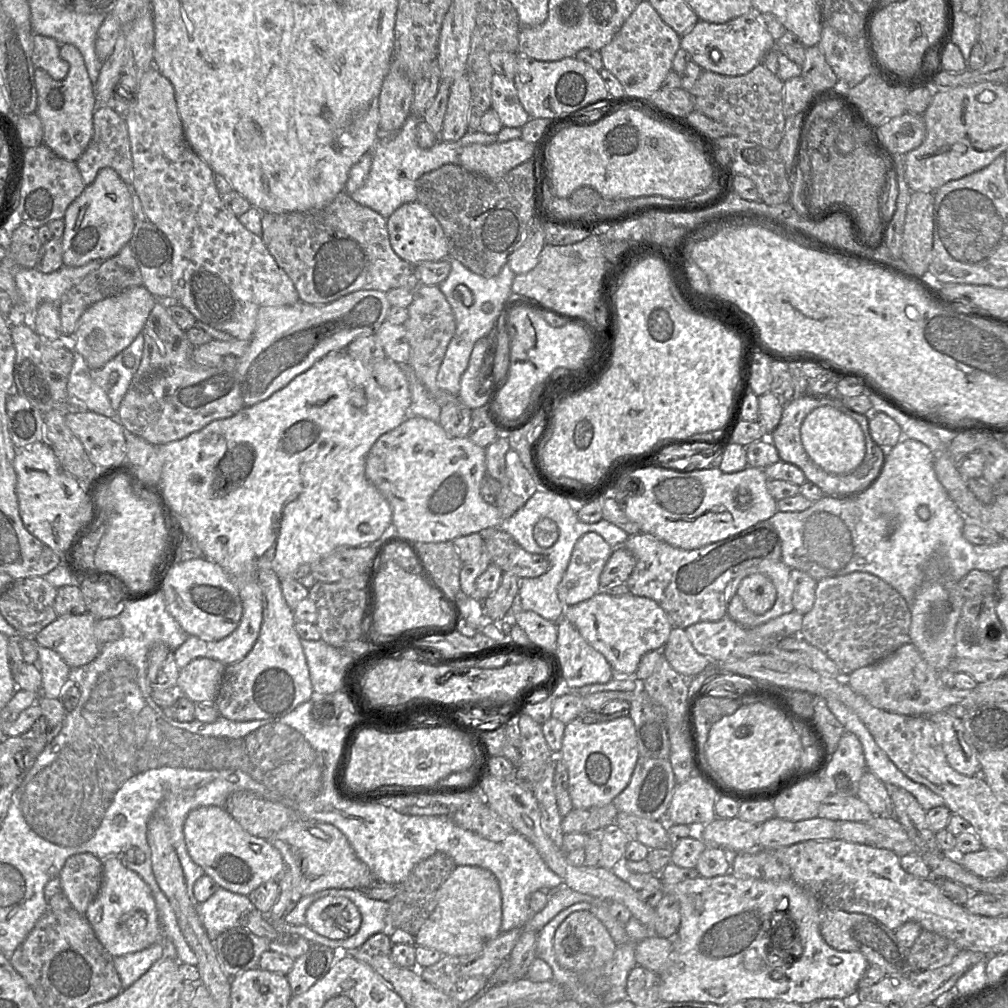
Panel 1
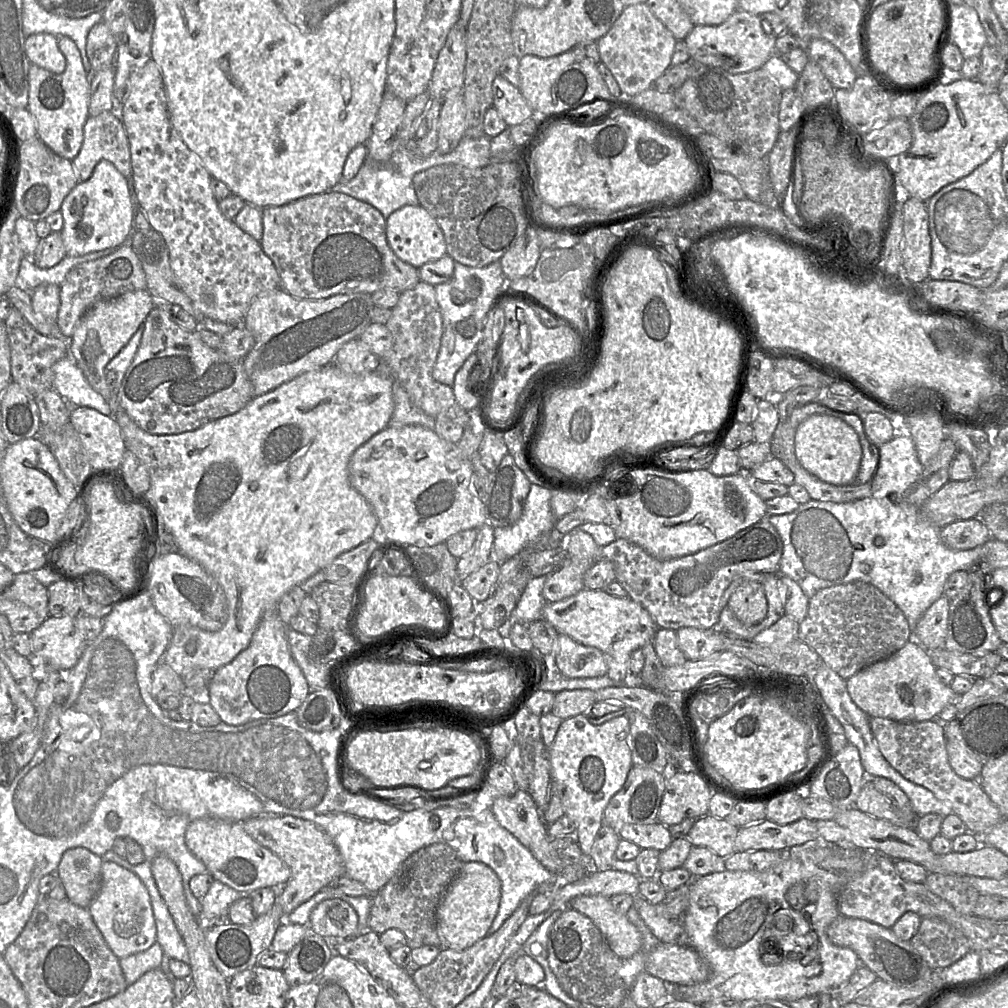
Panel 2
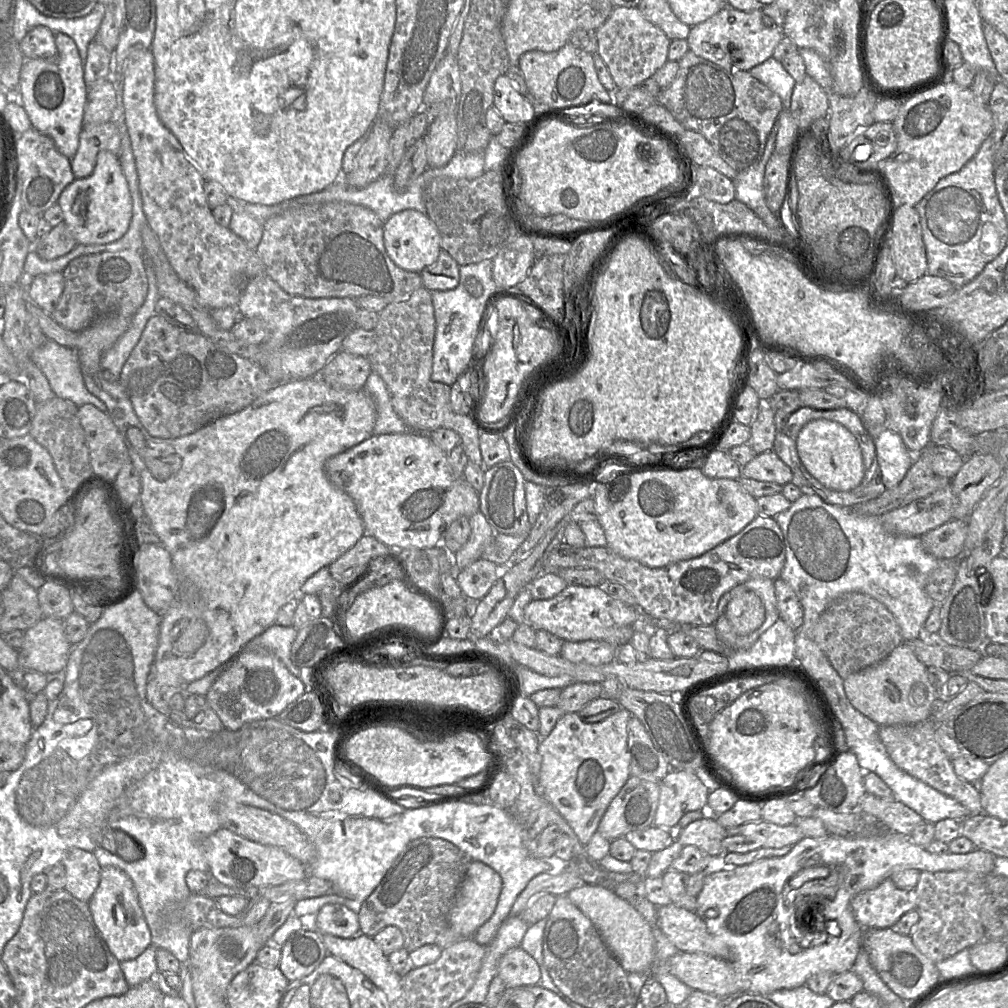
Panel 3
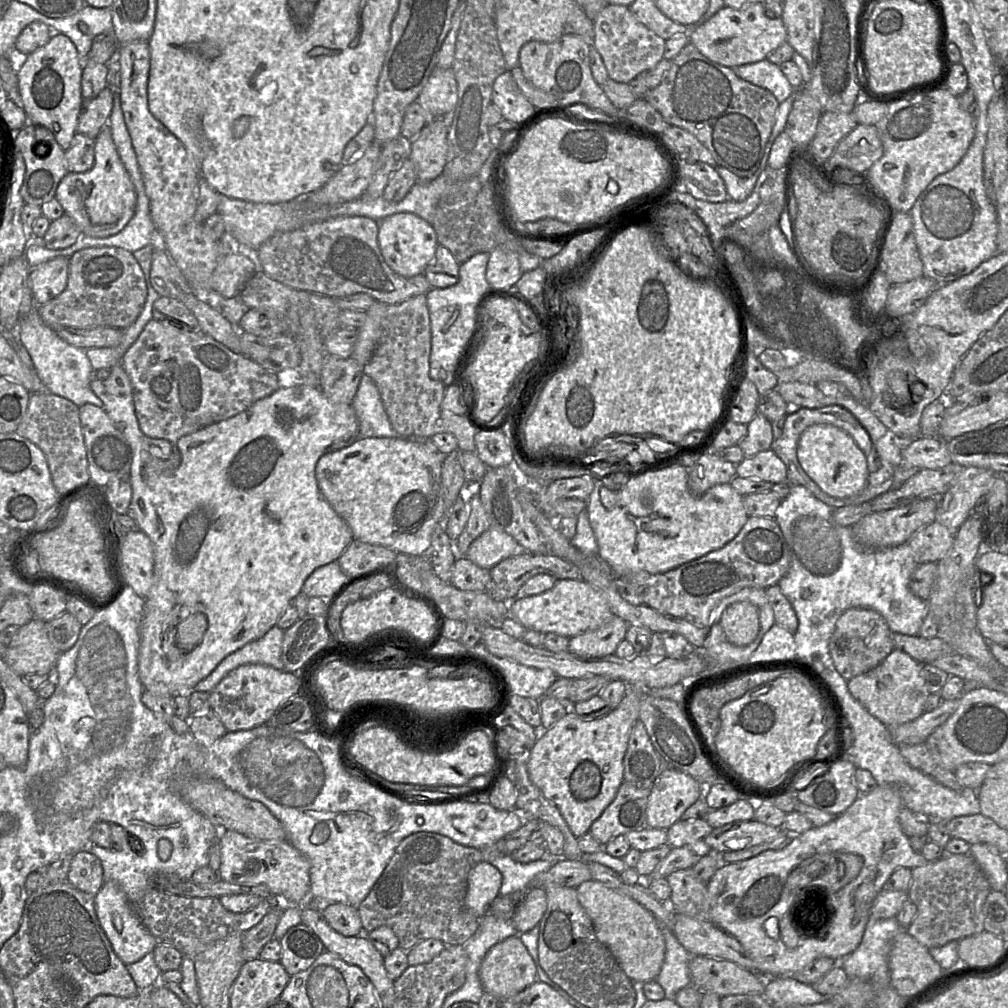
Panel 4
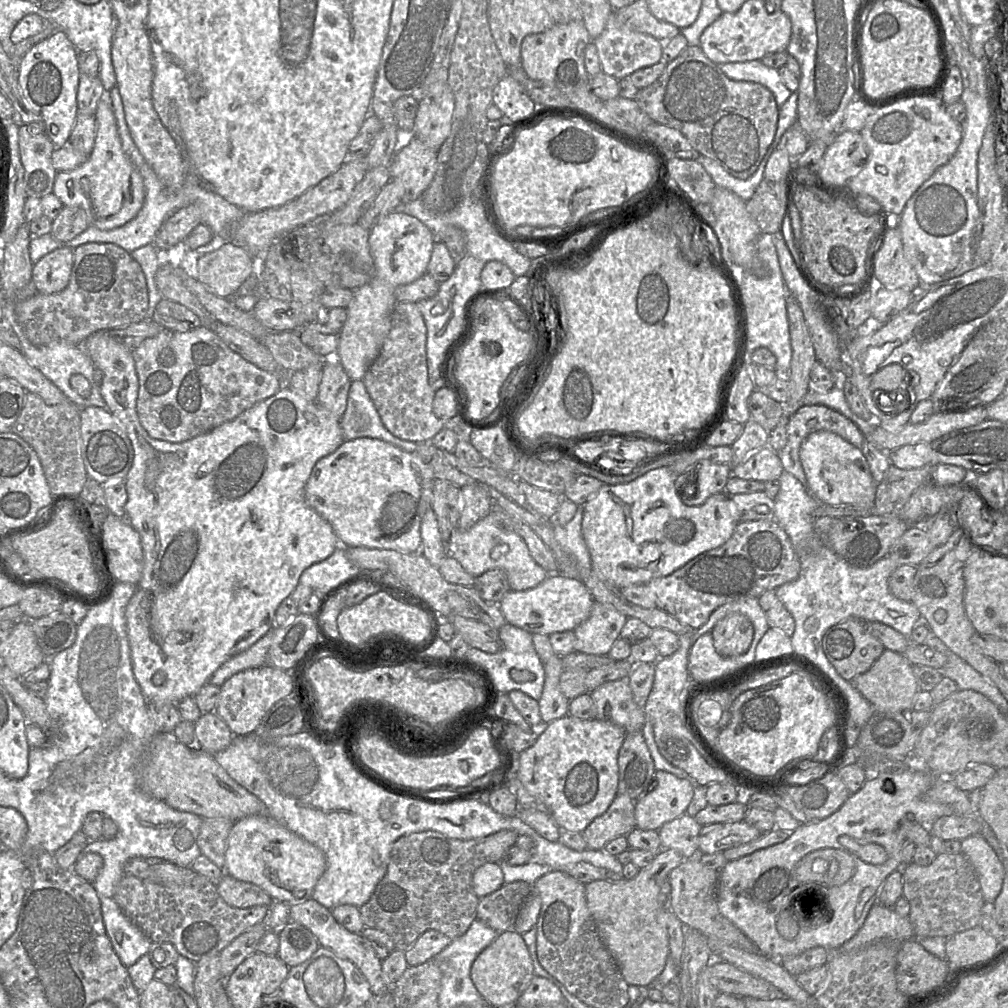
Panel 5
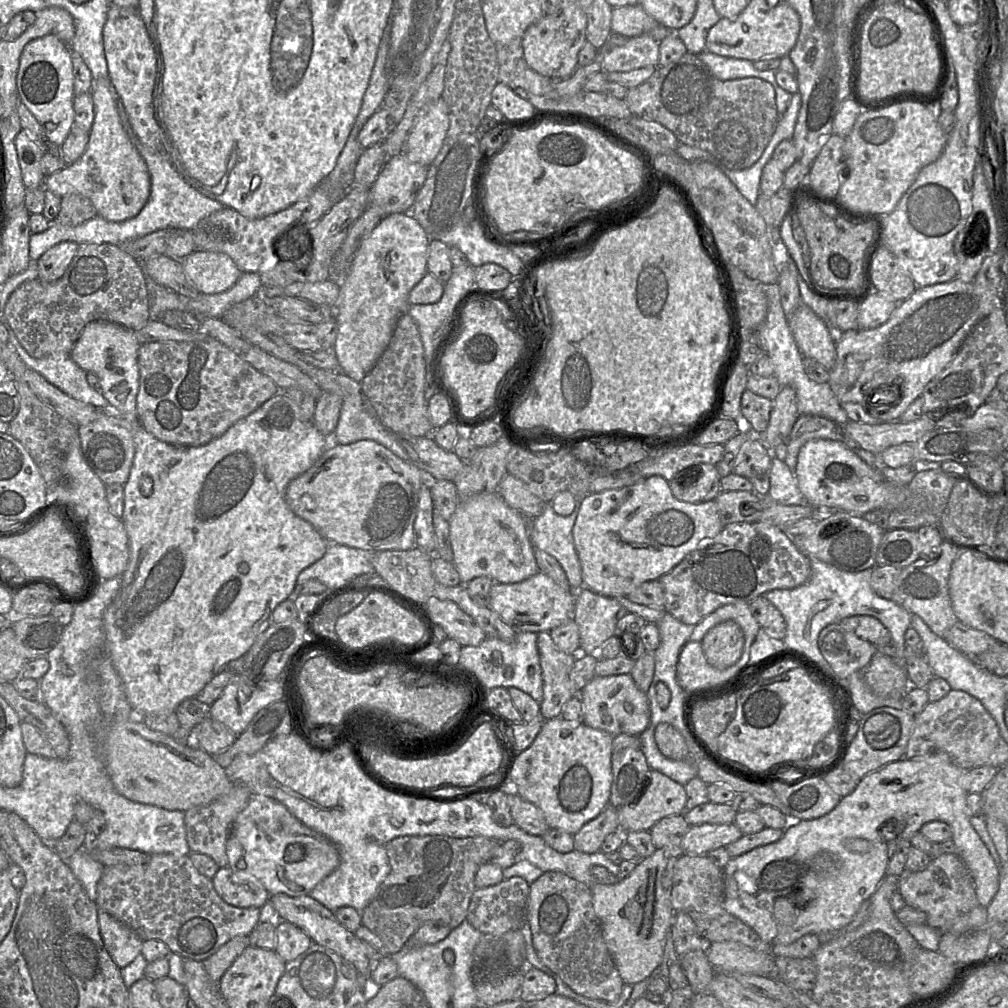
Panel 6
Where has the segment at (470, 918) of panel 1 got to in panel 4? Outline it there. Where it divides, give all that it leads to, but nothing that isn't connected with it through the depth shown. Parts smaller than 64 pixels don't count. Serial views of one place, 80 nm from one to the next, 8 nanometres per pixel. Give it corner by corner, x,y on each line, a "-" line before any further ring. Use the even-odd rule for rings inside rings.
480,862
468,874
466,907
477,917
489,911
502,886
501,872
489,862

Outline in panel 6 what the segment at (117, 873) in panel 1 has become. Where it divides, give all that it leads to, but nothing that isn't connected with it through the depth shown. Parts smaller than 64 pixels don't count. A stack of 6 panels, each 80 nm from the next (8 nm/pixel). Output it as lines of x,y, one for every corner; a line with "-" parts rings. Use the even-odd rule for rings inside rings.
100,909
98,923
105,948
120,969
141,953
143,940
125,924

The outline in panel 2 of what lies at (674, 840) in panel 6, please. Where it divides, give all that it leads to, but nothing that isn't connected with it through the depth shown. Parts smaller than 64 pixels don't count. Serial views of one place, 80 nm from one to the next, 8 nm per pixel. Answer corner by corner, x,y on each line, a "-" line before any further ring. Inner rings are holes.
712,815
695,819
695,823
686,835
693,846
706,847
723,858
735,852
738,827

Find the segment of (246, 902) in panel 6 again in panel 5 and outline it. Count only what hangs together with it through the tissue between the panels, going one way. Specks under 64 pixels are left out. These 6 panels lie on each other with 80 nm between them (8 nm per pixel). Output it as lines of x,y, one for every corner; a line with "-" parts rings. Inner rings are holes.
223,871
217,881
217,891
222,899
236,908
251,908
254,906
270,906
272,898
259,886
235,879

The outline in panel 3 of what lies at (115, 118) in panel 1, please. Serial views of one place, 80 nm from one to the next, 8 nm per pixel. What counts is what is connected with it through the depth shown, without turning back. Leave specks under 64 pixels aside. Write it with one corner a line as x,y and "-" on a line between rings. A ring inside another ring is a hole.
111,121
98,125
83,125
78,150
70,160
75,179
86,178
92,174
97,154
101,150
118,155
120,142
118,127

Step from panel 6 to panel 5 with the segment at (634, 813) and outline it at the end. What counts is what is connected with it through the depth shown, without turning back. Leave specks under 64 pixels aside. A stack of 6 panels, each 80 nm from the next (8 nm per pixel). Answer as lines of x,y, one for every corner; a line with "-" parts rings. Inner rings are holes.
657,770
647,789
647,794
640,797
635,805
636,828
658,831
665,823
684,814
694,795
695,783
689,778
679,778
672,773

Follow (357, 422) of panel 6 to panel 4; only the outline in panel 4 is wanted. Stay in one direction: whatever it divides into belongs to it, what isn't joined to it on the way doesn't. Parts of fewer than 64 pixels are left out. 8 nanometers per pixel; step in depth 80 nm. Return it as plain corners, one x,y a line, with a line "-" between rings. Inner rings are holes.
363,374
357,392
351,403
358,421
358,438
425,438
425,437
407,437
398,433
390,423
388,415
385,411
379,390
374,381
368,376

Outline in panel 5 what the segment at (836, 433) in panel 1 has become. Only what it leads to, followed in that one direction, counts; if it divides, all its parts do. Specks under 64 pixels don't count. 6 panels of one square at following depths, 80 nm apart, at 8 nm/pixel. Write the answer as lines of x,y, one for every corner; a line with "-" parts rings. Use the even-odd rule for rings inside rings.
828,431
811,433
802,442
799,457
808,483
807,491
819,503
870,505
875,500
877,484
865,456
839,435

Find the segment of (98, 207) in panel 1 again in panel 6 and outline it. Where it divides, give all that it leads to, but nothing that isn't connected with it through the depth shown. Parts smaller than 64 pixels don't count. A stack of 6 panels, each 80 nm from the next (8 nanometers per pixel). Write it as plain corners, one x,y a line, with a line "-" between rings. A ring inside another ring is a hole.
93,78
90,92
94,121
87,148
73,164
47,176
45,189
59,197
81,194
91,200
98,216
107,221
121,222
137,216
147,203
151,191
150,174
121,122
117,109
118,94
110,78

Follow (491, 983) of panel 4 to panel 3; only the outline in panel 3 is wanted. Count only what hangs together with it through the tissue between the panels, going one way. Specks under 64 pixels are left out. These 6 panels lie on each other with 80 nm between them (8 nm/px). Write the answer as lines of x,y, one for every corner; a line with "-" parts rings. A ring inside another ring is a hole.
521,946
508,950
502,956
497,975
507,988
540,985
541,979
537,962

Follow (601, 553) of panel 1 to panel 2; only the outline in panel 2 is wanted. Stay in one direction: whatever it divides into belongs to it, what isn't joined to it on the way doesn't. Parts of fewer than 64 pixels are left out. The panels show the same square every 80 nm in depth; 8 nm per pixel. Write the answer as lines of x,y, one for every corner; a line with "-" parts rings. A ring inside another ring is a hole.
578,528
563,536
560,548
568,553
563,567
543,575
548,576
542,591
547,603
561,601
583,590
584,574
600,557
600,547
592,536

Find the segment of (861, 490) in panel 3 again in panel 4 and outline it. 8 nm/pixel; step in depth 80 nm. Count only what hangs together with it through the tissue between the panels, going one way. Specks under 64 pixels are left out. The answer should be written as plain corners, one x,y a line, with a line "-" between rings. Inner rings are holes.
875,444
867,457
868,479
865,488
857,495
848,498
835,498
823,492
811,479
816,488
826,497
828,506
842,508
846,506
859,505
870,501
878,495
890,490
895,468
886,460
883,460
875,449

